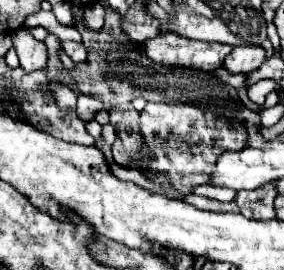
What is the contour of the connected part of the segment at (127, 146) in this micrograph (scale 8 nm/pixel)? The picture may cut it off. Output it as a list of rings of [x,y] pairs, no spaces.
[[[116,133],[116,141],[112,145],[112,155],[114,155],[114,161],[116,163],[126,163],[128,157],[136,151],[140,151],[142,147],[142,137],[140,133],[134,137],[134,135],[128,135],[128,133]]]

